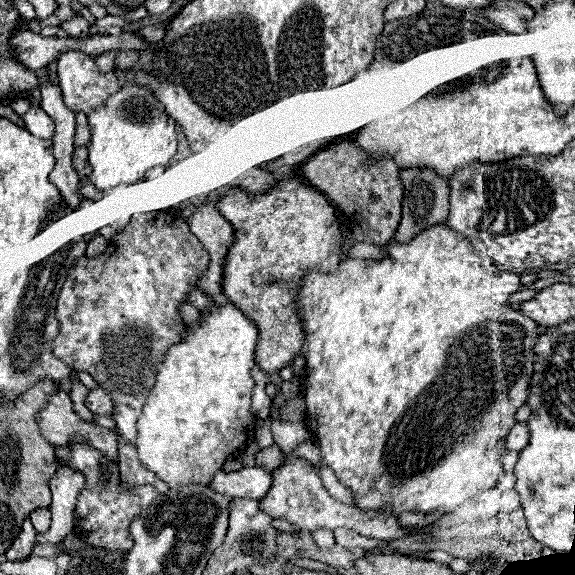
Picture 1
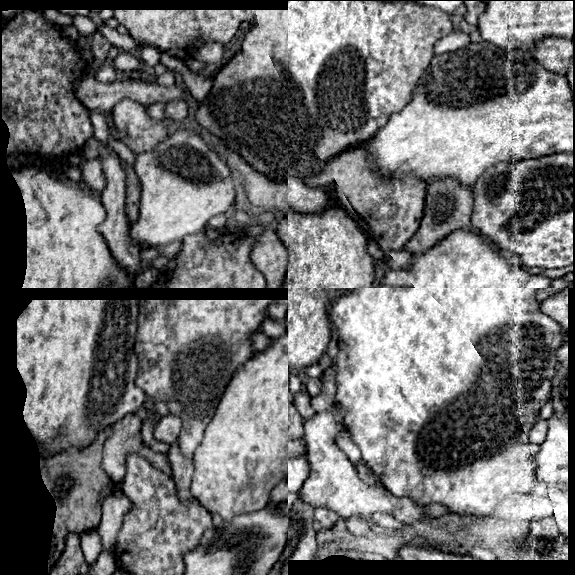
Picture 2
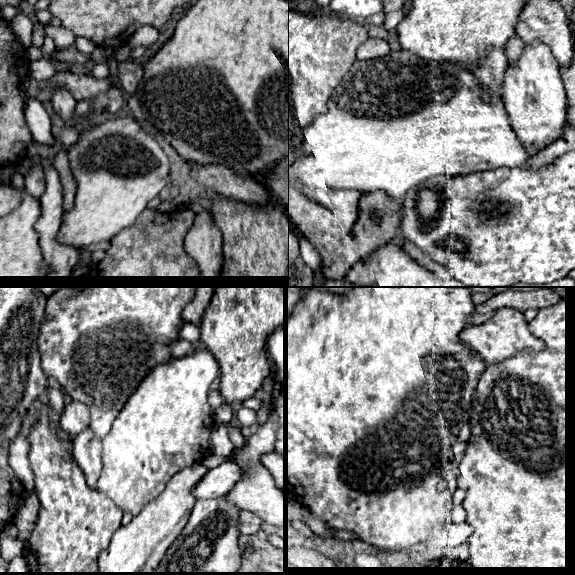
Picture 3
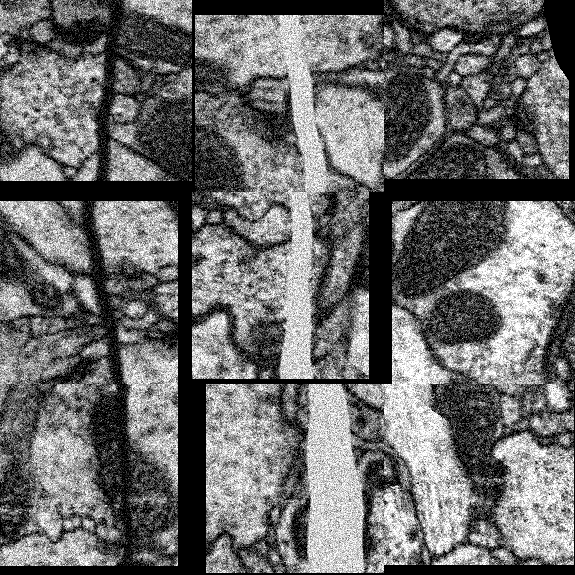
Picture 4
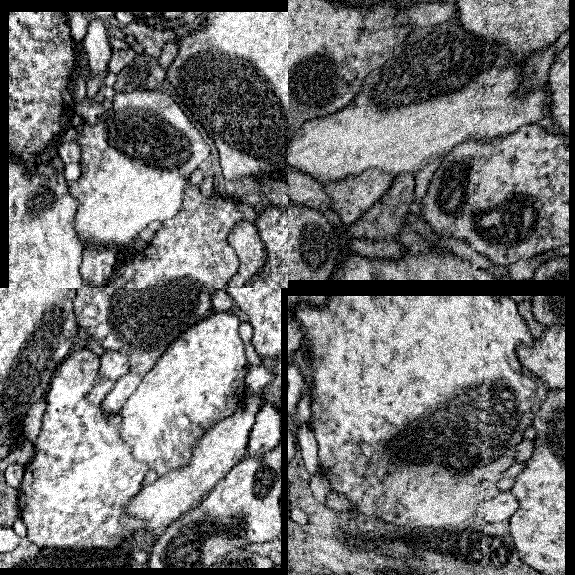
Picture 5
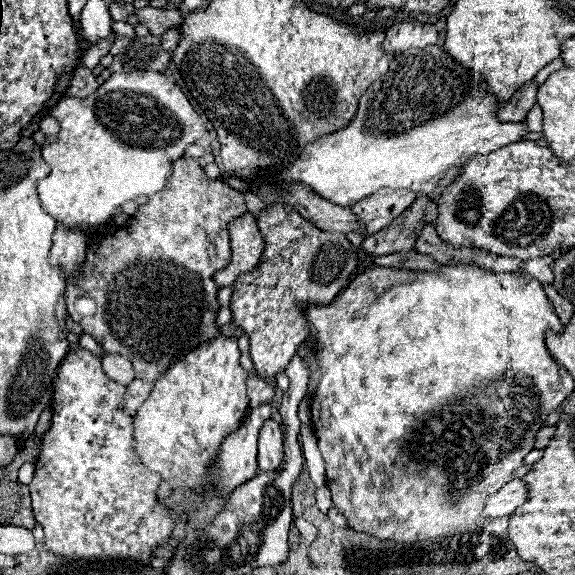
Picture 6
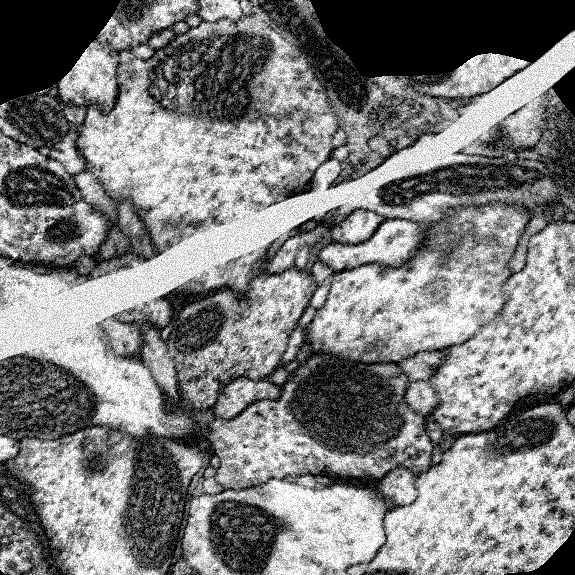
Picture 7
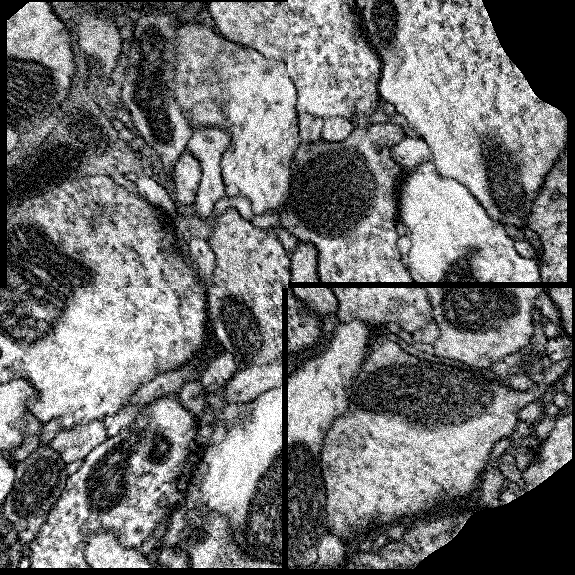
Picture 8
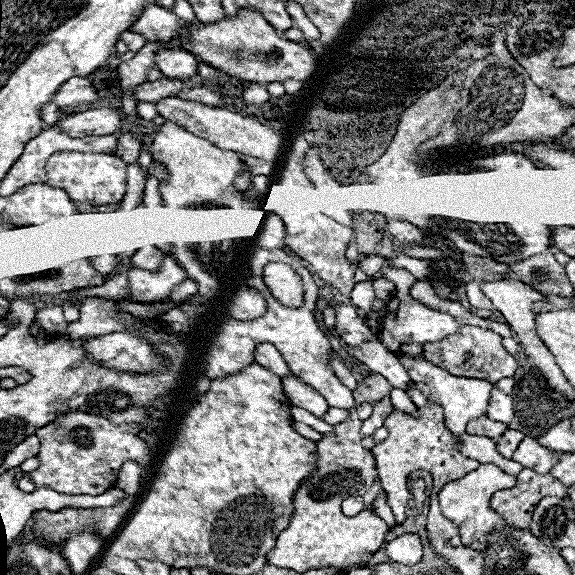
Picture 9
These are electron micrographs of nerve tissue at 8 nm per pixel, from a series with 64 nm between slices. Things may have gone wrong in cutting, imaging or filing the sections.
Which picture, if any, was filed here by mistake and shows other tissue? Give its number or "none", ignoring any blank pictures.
9

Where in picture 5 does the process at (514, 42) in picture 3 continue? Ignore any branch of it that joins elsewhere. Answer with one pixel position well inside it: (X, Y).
(564, 41)

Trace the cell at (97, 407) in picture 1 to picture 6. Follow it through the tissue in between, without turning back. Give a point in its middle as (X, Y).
(120, 368)

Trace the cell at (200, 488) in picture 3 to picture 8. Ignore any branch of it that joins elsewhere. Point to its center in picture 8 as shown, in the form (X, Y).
(186, 172)

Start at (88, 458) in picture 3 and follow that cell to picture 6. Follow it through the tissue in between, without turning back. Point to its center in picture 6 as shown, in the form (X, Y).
(139, 390)

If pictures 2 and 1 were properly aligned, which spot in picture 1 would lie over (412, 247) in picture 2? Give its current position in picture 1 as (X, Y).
(396, 242)

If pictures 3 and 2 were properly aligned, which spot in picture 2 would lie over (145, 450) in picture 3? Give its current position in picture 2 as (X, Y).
(239, 459)

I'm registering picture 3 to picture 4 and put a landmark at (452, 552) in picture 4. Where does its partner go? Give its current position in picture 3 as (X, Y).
(516, 128)

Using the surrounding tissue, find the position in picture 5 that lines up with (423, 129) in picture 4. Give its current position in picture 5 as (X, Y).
(163, 115)

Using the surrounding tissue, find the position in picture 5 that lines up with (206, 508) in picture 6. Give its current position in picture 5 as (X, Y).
(193, 496)

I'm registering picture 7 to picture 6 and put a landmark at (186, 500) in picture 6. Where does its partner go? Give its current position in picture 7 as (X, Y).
(505, 247)

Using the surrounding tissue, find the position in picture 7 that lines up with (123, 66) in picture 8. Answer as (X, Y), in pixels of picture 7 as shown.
(481, 155)

